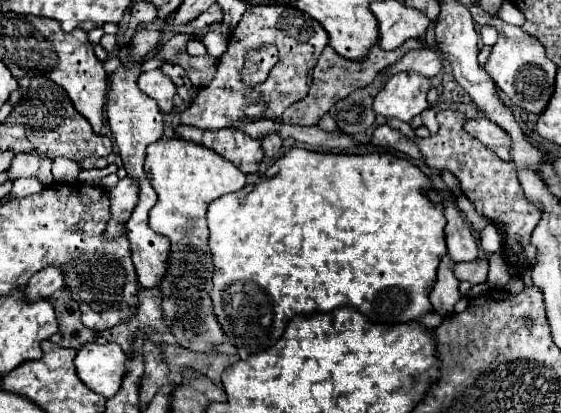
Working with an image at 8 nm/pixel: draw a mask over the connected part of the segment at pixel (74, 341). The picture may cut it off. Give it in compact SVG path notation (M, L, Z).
M60 288L58 292L54 292L54 296L50 296L50 302L54 304L58 318L58 332L50 338L52 342L64 348L78 350L84 344L96 340L98 334L82 324L82 312L78 308L78 302L72 300L68 288Z

